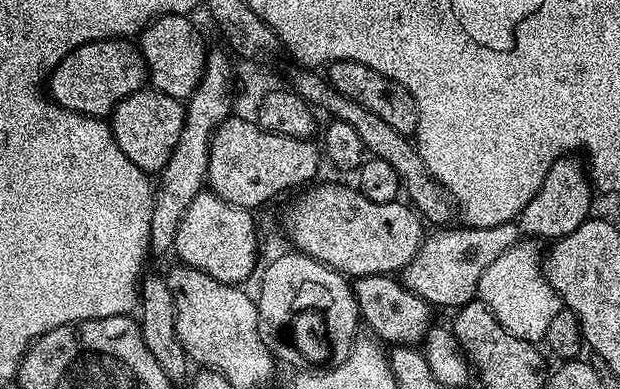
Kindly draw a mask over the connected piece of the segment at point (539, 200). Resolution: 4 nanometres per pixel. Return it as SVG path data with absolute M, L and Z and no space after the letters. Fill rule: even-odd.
M573 154L562 156L548 169L540 189L528 201L528 205L522 210L521 218L530 222L530 231L539 235L542 239L557 241L563 239L568 233L580 229L580 225L586 219L591 218L590 191L592 192L592 180L588 174L588 167L581 158Z

